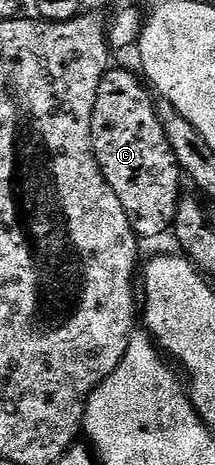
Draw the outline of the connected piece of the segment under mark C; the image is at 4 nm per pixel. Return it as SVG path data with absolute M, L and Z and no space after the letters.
M110 68L101 77L93 96L93 111L89 114L89 145L102 176L119 198L134 231L144 236L155 233L164 222L166 225L183 175L165 139L155 104L149 100L150 91L134 74Z

